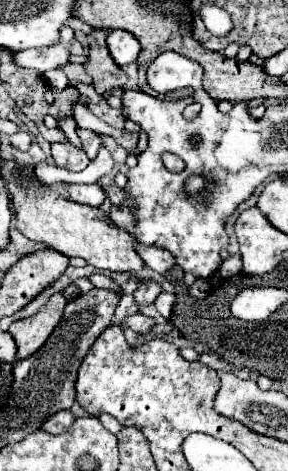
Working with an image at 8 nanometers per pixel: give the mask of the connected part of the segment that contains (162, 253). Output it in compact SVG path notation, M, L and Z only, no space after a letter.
M136 245L136 251L142 257L142 261L158 273L166 273L174 265L174 257L166 249L158 249L154 245Z

